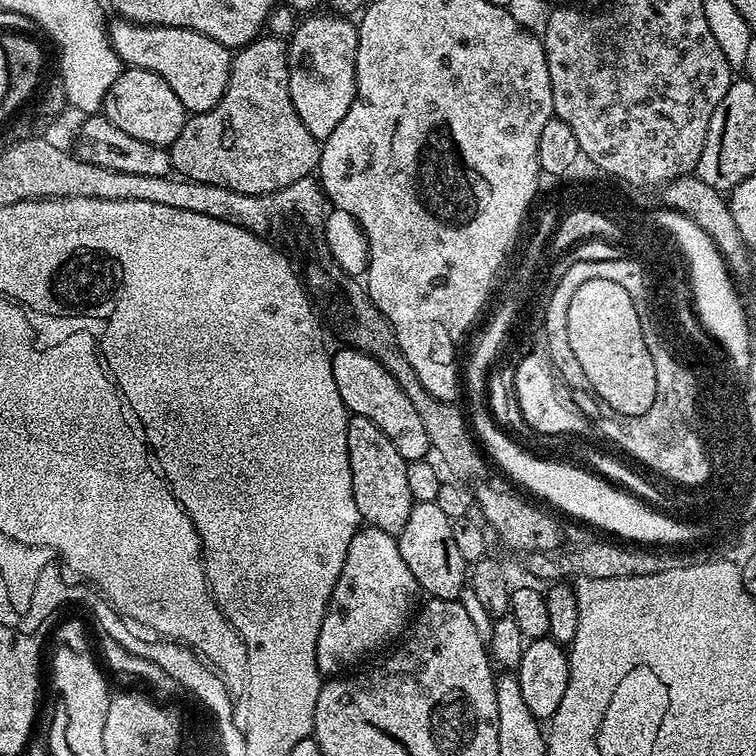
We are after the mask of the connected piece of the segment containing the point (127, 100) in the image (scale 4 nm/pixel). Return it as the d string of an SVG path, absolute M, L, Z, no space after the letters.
M125 67L113 82L112 91L106 94L102 115L112 121L125 134L140 138L144 142L159 146L170 146L182 134L186 113L178 94L166 86L166 82L157 72Z

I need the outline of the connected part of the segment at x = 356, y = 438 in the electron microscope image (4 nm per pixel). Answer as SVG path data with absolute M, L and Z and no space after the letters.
M359 418L349 419L348 422L348 453L350 454L350 474L354 486L354 498L358 502L358 514L365 525L386 530L393 534L399 534L406 518L410 518L410 510L413 506L413 498L410 494L410 486L404 476L406 462L402 454L396 452L396 447L388 443L386 434L374 426L374 422Z

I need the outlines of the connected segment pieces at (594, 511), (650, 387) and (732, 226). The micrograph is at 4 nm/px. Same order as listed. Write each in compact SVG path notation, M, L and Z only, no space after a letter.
M515 439L509 444L491 444L486 452L489 457L493 456L500 463L502 471L509 472L522 487L529 488L533 492L533 497L541 496L536 498L541 501L549 500L553 504L553 509L561 508L562 511L569 512L570 515L577 516L596 528L605 528L606 531L613 532L616 535L613 537L623 538L625 541L632 540L628 542L639 542L644 546L688 544L685 537L689 530L672 524L671 515L667 511L657 510L642 502L630 504L632 500L627 491L621 490L616 484L601 478L592 470L583 472L572 464L559 464L556 460L539 460L538 457L523 452Z
M605 279L583 283L571 299L566 327L571 349L590 380L593 393L620 416L646 414L656 393L654 363L643 341L638 313L626 290Z
M694 174L671 180L669 184L663 185L660 190L666 201L665 207L675 209L686 218L690 218L698 226L702 226L702 230L706 230L706 234L712 239L716 249L724 256L724 262L728 265L733 281L741 282L740 280L751 278L752 260L748 257L750 247L743 240L742 234L739 233L738 225L734 222L731 206L725 193L714 190L714 186L706 186L706 182L702 182Z

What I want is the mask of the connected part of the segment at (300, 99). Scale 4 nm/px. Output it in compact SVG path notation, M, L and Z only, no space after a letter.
M325 15L301 19L288 44L290 98L294 102L294 110L298 110L302 126L306 126L306 130L321 142L334 134L334 126L346 118L346 110L350 110L354 102L358 54L357 25L343 16Z

